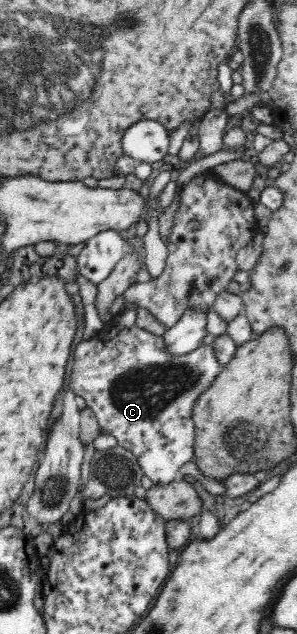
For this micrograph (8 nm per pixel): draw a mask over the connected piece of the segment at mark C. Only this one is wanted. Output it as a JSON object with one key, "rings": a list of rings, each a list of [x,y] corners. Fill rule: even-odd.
{"rings":[[[133,305],[127,312],[114,314],[96,335],[81,340],[75,346],[68,389],[83,397],[86,407],[97,418],[101,433],[113,435],[117,445],[133,452],[145,477],[149,477],[153,484],[169,483],[179,478],[179,469],[195,457],[195,424],[191,418],[193,403],[211,387],[222,367],[211,345],[199,346],[185,355],[167,354],[161,336],[135,326],[138,308]]]}

